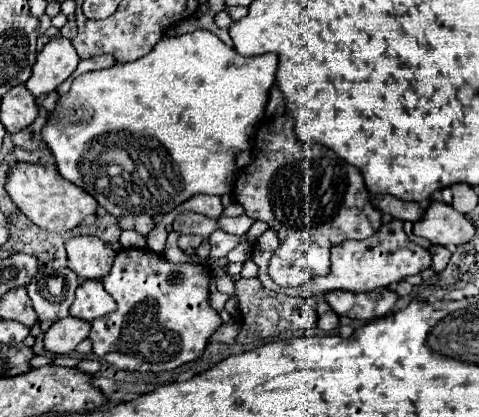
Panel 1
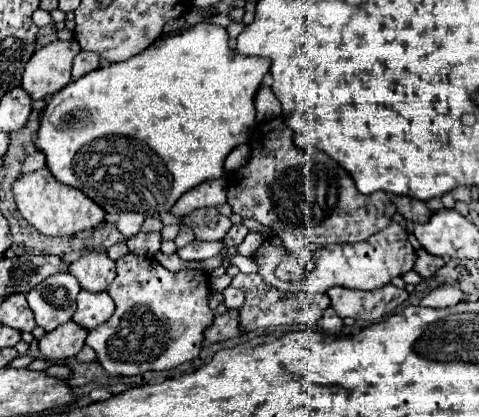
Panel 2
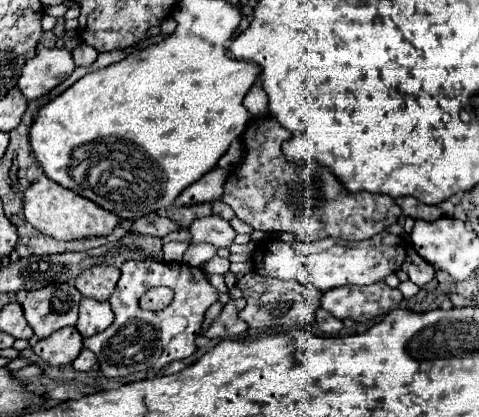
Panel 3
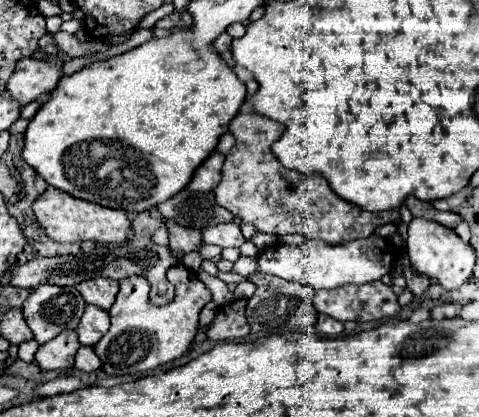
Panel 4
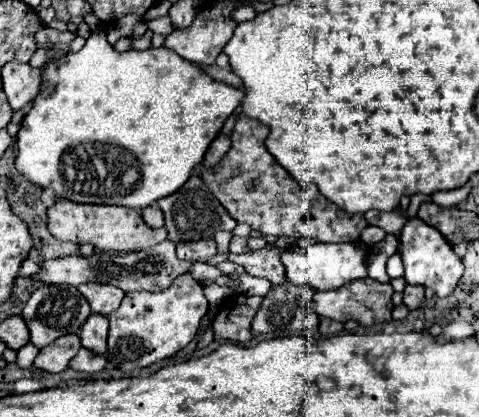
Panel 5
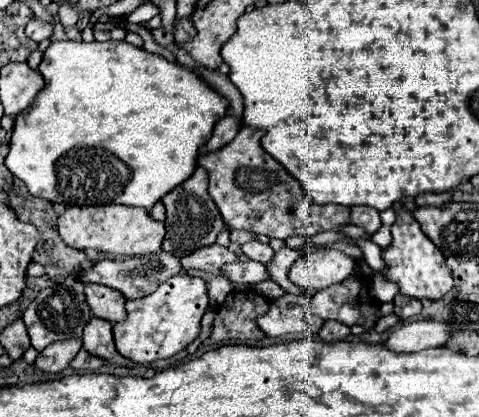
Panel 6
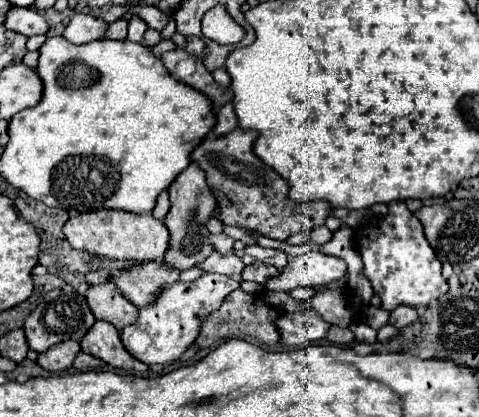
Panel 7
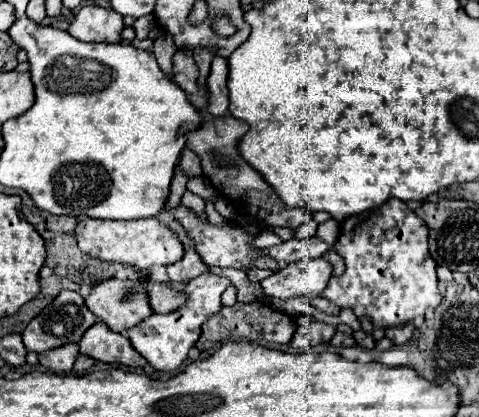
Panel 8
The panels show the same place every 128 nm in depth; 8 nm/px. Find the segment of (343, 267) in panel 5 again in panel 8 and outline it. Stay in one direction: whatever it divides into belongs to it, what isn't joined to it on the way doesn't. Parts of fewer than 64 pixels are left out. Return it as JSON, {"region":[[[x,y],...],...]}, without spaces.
{"region":[[[308,258],[286,264],[286,268],[270,274],[260,282],[262,290],[270,298],[294,298],[320,294],[332,276],[332,268],[324,258]]]}

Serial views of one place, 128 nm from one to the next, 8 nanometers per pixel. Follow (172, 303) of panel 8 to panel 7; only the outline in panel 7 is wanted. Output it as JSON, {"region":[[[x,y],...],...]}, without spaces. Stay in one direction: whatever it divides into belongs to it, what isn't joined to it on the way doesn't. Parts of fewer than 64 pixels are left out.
{"region":[[[146,262],[126,270],[120,276],[112,278],[122,292],[136,304],[148,306],[152,304],[168,284],[178,282],[178,272],[174,268],[164,268],[156,262]]]}

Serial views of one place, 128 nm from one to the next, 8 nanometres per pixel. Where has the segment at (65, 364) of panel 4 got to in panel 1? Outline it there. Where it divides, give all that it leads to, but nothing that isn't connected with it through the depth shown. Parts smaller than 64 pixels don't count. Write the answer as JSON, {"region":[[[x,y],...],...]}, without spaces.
{"region":[[[68,316],[50,326],[50,330],[44,334],[44,348],[56,356],[72,354],[74,348],[88,336],[88,332],[90,322]]]}

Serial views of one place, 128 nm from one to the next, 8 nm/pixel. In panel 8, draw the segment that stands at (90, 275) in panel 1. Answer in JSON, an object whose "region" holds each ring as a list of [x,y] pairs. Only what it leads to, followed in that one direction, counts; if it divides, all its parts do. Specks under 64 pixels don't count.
{"region":[[[110,278],[106,282],[100,282],[92,288],[92,292],[86,296],[86,306],[92,310],[112,332],[126,334],[130,328],[152,316],[150,296],[146,290],[146,280],[118,280]]]}

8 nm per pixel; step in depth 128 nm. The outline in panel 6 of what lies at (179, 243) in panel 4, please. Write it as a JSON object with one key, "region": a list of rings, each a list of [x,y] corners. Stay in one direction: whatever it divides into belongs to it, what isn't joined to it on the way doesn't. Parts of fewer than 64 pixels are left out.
{"region":[[[212,244],[212,246],[208,246],[208,248],[202,248],[200,252],[194,252],[192,256],[184,256],[180,262],[182,262],[182,266],[184,266],[186,270],[196,268],[196,270],[202,270],[202,272],[208,272],[208,274],[214,274],[214,276],[224,278],[222,266],[232,264],[232,262],[238,262],[238,256],[232,254],[232,252],[230,252],[228,248],[224,248],[224,246]]]}

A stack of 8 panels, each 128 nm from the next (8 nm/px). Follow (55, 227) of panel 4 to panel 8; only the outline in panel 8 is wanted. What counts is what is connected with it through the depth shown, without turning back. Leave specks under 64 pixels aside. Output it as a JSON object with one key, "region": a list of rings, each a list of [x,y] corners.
{"region":[[[84,218],[76,226],[76,240],[78,248],[92,258],[136,266],[138,270],[150,270],[154,266],[170,266],[184,256],[184,248],[176,238],[176,234],[170,228],[162,226],[156,218],[126,220],[126,222]]]}

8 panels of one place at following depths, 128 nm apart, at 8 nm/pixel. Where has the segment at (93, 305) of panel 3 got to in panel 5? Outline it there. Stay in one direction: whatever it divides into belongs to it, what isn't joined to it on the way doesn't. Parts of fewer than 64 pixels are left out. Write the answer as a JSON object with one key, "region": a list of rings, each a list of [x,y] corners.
{"region":[[[90,314],[80,330],[82,346],[90,352],[98,352],[100,356],[106,354],[106,338],[108,338],[108,318],[100,314]]]}

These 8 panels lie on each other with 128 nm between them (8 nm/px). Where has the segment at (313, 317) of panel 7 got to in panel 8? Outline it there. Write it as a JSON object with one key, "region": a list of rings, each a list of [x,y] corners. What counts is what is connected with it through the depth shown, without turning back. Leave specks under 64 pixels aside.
{"region":[[[302,316],[300,318],[300,326],[296,330],[296,336],[292,338],[290,346],[298,348],[298,350],[306,350],[306,348],[314,348],[318,344],[330,342],[330,338],[334,336],[336,328],[326,324],[326,322],[318,322],[314,318]]]}

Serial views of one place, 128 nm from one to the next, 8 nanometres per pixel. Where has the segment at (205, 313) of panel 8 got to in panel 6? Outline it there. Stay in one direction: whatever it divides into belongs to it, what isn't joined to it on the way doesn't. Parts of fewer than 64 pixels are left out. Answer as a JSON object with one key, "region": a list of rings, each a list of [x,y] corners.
{"region":[[[178,274],[160,284],[160,288],[144,298],[128,300],[128,318],[114,324],[114,342],[120,354],[132,362],[150,364],[170,358],[184,350],[202,330],[202,316],[208,310],[208,282],[188,274]]]}

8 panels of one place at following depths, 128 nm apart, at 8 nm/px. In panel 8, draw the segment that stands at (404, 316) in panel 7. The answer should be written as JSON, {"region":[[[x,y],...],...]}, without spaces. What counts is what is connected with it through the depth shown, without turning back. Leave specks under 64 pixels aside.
{"region":[[[412,324],[396,326],[396,328],[388,328],[388,330],[386,330],[386,336],[394,342],[394,346],[400,346],[400,344],[404,344],[406,340],[412,338],[412,330],[414,330]]]}

